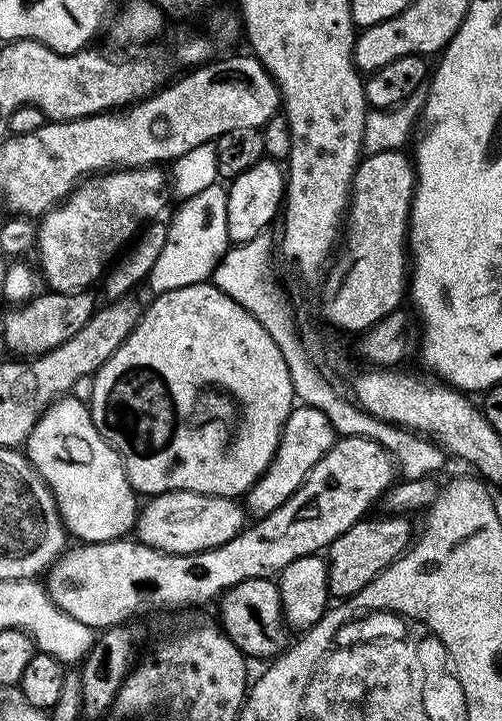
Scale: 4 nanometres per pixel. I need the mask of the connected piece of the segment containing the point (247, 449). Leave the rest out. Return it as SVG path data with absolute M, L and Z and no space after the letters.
M211 282L182 286L181 289L157 295L152 301L154 302L148 309L143 309L132 333L91 377L90 411L94 426L98 434L102 434L107 444L120 455L130 486L136 489L137 493L144 495L145 492L145 497L160 496L163 492L197 492L207 496L243 497L251 491L270 466L283 434L283 426L288 416L294 412L290 373L286 368L285 359L282 358L282 350L278 350L278 342L270 338L258 318L251 316L243 306L234 302L234 298L230 298Z

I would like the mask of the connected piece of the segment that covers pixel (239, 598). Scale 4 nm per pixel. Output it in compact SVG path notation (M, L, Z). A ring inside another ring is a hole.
M250 578L246 582L238 582L238 586L227 588L219 597L219 627L225 636L242 650L245 657L257 656L263 662L271 661L280 655L290 643L290 629L284 623L280 585L272 578Z

